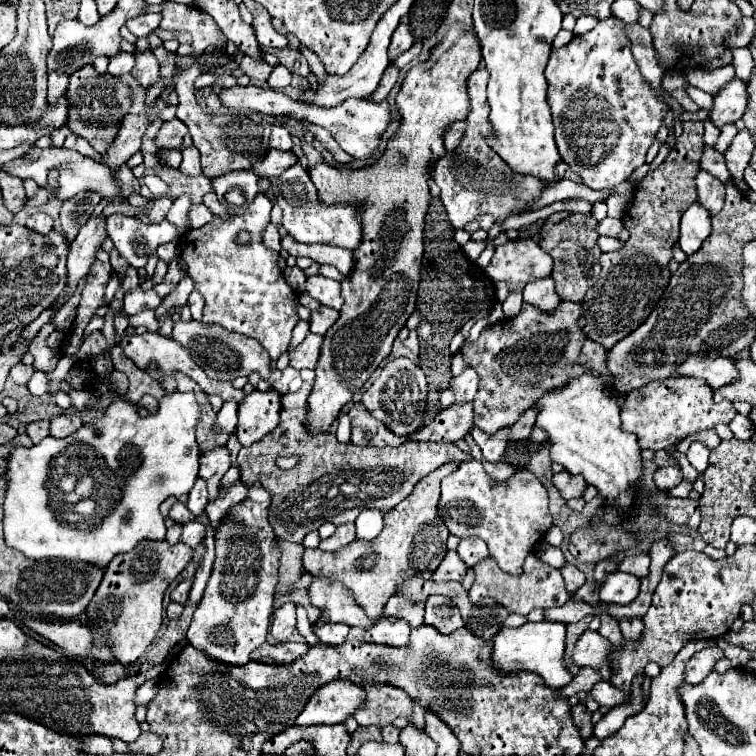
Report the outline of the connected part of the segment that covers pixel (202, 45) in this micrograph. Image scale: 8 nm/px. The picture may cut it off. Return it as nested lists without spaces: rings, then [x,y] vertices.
[[[166,1],[162,3],[162,21],[158,29],[168,31],[188,31],[192,35],[192,49],[196,55],[188,55],[190,61],[198,61],[198,55],[204,53],[206,47],[226,47],[224,33],[220,33],[218,25],[208,17],[208,13],[200,11],[194,5],[182,5]]]

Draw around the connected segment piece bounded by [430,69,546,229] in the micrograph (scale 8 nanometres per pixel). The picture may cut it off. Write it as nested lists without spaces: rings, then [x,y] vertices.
[[[476,69],[468,77],[468,97],[470,97],[470,113],[466,117],[466,131],[460,141],[460,145],[446,153],[444,157],[436,159],[436,163],[430,167],[430,175],[440,187],[440,199],[446,207],[448,219],[454,229],[464,229],[472,219],[476,219],[482,213],[494,215],[494,219],[510,217],[528,211],[530,201],[538,199],[538,195],[544,191],[544,181],[522,175],[510,169],[506,161],[486,143],[488,135],[492,133],[492,125],[489,121],[490,107],[486,101],[486,83],[489,73],[486,69]]]

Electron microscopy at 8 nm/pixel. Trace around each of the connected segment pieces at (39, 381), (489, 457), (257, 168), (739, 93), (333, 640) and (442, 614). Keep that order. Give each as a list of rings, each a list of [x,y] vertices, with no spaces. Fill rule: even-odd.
[[[34,371],[32,379],[28,381],[28,391],[30,391],[32,395],[36,395],[36,397],[48,393],[48,377],[46,377],[46,373]]]
[[[476,427],[470,433],[472,433],[476,445],[482,449],[486,461],[498,463],[502,459],[504,451],[506,451],[506,445],[508,445],[508,427],[496,431],[492,435],[488,435],[488,433],[484,433],[484,431],[476,429]]]
[[[270,149],[264,157],[260,157],[254,165],[248,167],[248,171],[260,175],[260,177],[278,177],[284,173],[290,165],[296,163],[296,155],[292,151],[280,151]]]
[[[732,79],[716,97],[712,107],[712,123],[720,129],[724,125],[736,123],[748,107],[748,89],[740,79]]]
[[[324,623],[316,629],[316,637],[326,643],[326,645],[340,645],[342,641],[346,641],[350,627],[344,623]]]
[[[442,597],[442,603],[434,605],[434,603],[426,603],[426,615],[424,615],[424,623],[432,625],[436,629],[440,629],[440,633],[452,633],[456,629],[460,629],[464,625],[460,611],[456,605],[452,605],[450,597]]]

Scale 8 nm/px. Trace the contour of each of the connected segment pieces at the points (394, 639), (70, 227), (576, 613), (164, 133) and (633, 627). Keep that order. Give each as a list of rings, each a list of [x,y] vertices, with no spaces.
[[[380,617],[372,629],[364,633],[364,639],[368,643],[380,643],[380,645],[408,645],[410,641],[410,625],[404,619],[396,617]]]
[[[80,193],[62,203],[60,223],[62,223],[68,243],[72,243],[78,229],[90,219],[90,215],[98,203],[100,203],[100,195],[96,195],[96,193]]]
[[[568,599],[562,607],[552,607],[544,611],[544,619],[546,621],[560,621],[560,623],[576,623],[586,615],[596,615],[596,609],[592,609],[588,603],[584,601],[576,601],[576,599]]]
[[[172,119],[172,121],[164,121],[158,135],[154,137],[154,143],[162,149],[176,149],[182,145],[184,135],[188,133],[188,127],[184,127],[184,123],[180,119]]]
[[[624,617],[624,621],[620,621],[620,629],[622,629],[622,635],[626,639],[638,639],[640,633],[642,633],[642,617]]]

